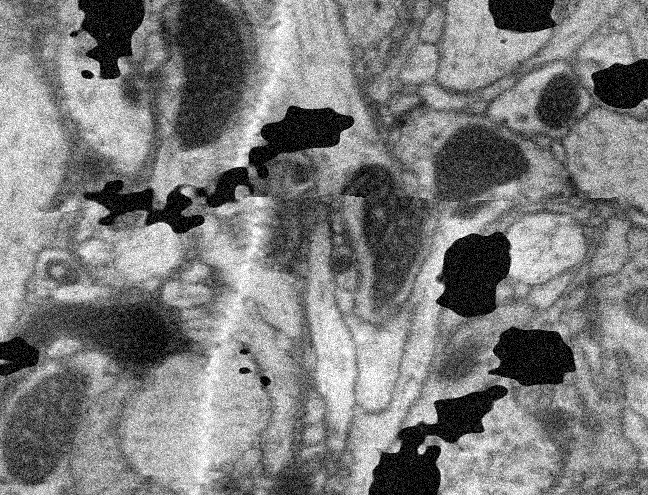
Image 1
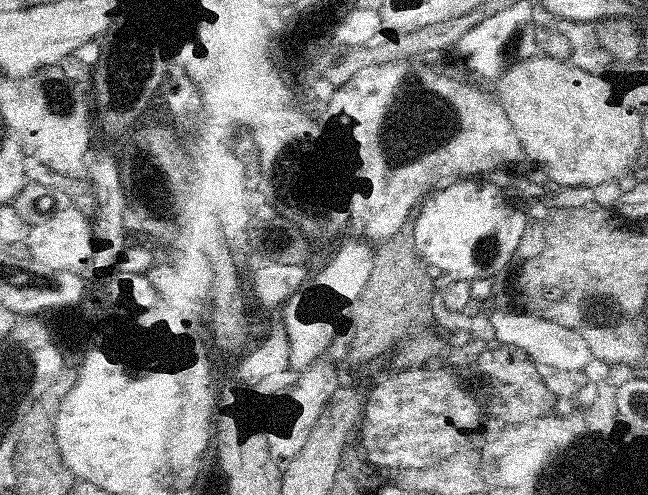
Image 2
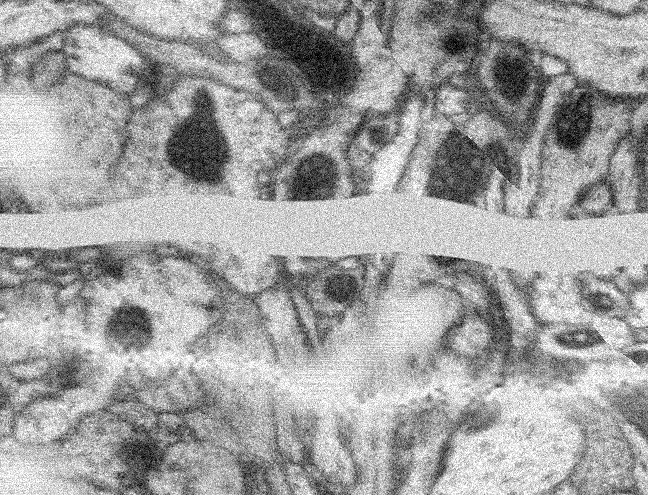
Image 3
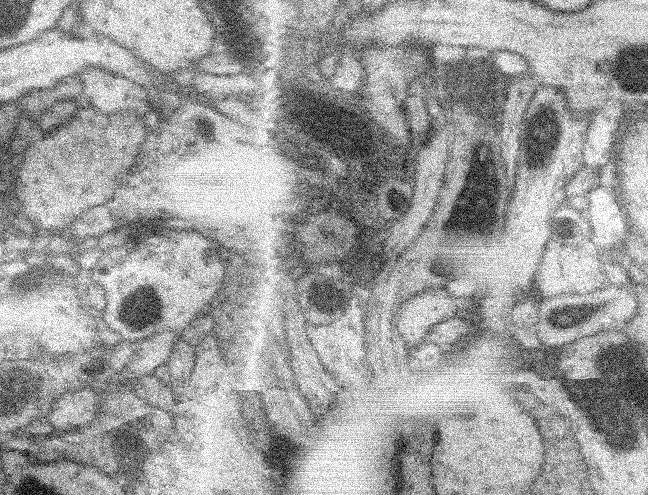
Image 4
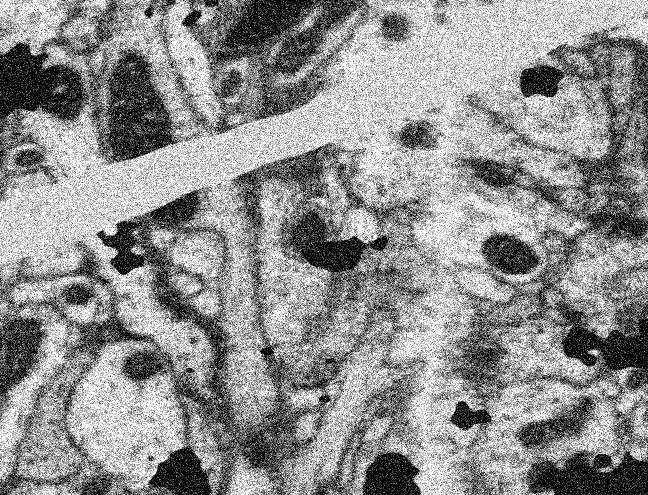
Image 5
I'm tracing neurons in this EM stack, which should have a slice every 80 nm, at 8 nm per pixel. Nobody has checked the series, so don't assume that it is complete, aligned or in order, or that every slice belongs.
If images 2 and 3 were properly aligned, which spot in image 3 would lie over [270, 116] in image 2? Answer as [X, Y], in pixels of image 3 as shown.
[345, 126]

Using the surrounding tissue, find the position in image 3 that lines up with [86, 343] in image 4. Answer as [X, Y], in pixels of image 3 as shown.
[45, 357]

